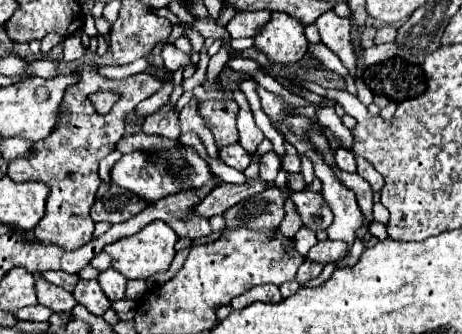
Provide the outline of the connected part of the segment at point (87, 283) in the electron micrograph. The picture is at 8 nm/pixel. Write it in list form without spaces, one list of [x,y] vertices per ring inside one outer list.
[[[78,280],[72,294],[78,300],[78,304],[86,306],[96,316],[104,316],[104,312],[112,306],[110,300],[106,298],[104,290],[100,288],[98,280]]]

